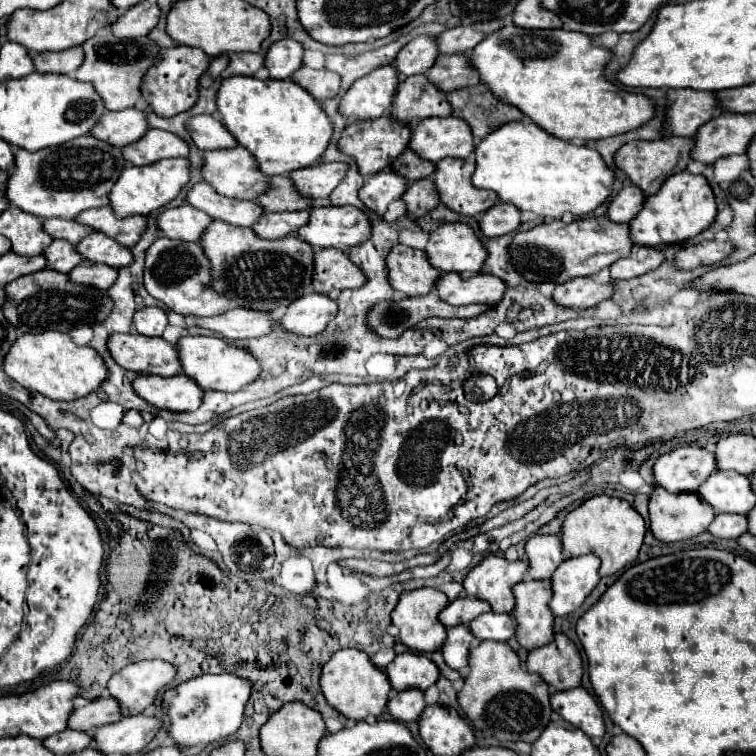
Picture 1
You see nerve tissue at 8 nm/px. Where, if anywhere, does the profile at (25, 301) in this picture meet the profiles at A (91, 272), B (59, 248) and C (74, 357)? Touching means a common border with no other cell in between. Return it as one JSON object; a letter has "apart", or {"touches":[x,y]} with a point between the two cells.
{"A":{"touches":[84,285]},"B":{"touches":[56,270]},"C":{"touches":[45,331]}}

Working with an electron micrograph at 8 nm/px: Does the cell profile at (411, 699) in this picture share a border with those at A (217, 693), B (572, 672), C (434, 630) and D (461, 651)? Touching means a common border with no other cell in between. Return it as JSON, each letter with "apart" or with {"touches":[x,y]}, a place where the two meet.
{"A":"apart","B":"apart","C":"apart","D":"apart"}

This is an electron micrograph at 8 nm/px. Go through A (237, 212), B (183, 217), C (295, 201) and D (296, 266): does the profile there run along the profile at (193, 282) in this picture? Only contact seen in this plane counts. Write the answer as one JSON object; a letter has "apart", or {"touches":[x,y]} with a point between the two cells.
{"A":"apart","B":{"touches":[178,239]},"C":"apart","D":{"touches":[210,275]}}

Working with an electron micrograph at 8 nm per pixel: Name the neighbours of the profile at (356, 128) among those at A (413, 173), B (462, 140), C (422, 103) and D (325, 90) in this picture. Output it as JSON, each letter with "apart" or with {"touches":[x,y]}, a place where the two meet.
{"A":{"touches":[396,156]},"B":{"touches":[410,137]},"C":{"touches":[398,122]},"D":"apart"}

